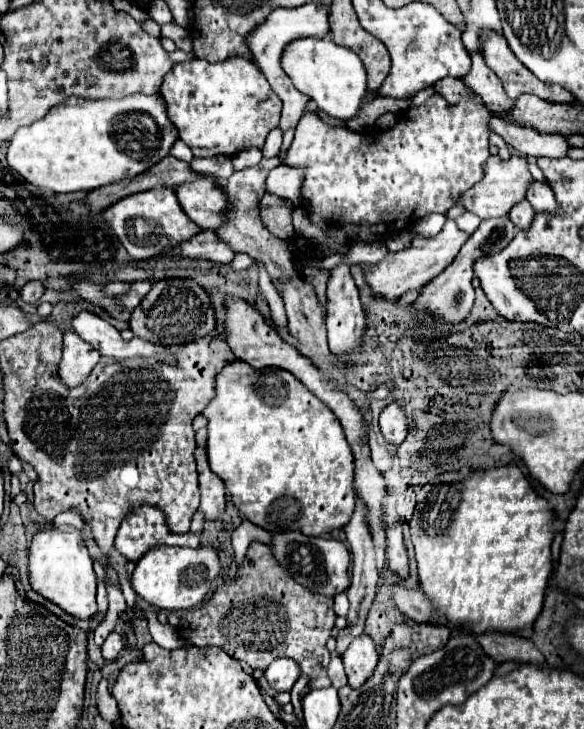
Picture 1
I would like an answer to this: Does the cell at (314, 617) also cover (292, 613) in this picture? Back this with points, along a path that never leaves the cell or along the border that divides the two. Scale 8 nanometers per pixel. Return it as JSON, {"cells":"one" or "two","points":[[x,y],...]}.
{"cells":"one","points":[[294,619]]}

